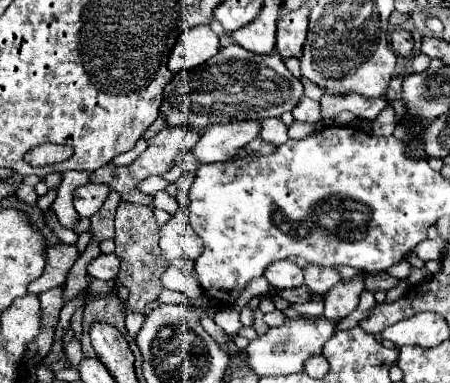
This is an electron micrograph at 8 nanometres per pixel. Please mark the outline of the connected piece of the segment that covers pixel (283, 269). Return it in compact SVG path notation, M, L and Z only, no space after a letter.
M275 261L273 265L267 265L263 277L277 289L293 289L303 285L303 271L291 261Z

